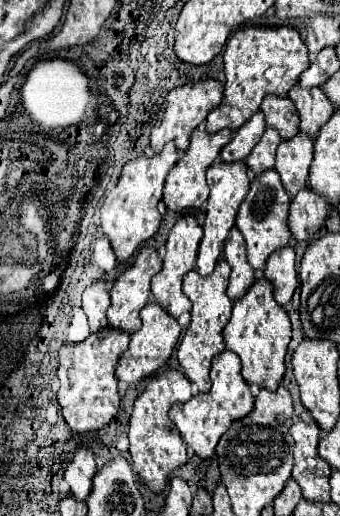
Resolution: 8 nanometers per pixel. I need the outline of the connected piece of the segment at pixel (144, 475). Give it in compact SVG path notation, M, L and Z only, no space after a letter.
M165 370L161 374L155 374L135 400L133 414L129 420L129 454L135 474L153 492L163 492L171 472L187 462L187 444L185 440L181 440L181 434L177 432L177 426L171 422L167 412L175 402L189 398L191 382L187 380L187 376L179 370Z

